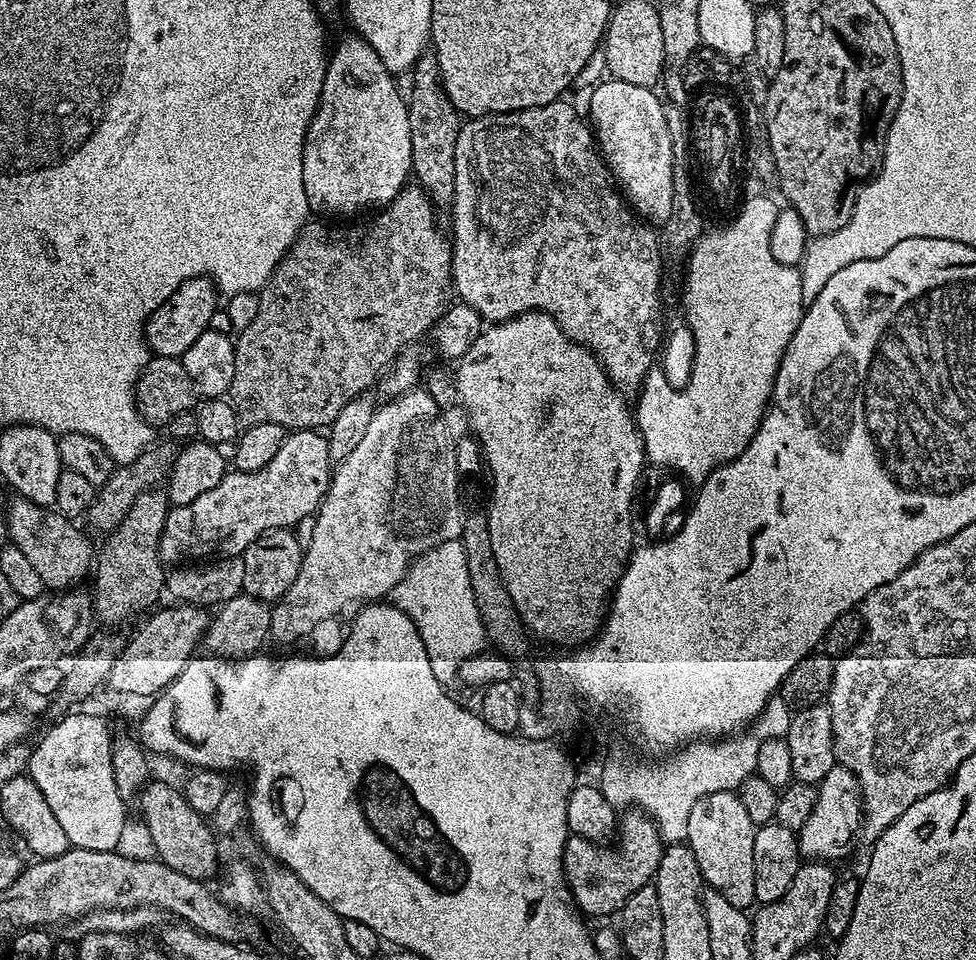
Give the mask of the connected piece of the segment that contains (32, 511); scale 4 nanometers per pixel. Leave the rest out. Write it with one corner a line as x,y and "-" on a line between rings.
16,496
6,505
8,514
8,537
10,542
22,550
27,561
34,566
48,590
68,590
94,568
92,544
75,528
73,521
56,511
55,507
43,508
26,498

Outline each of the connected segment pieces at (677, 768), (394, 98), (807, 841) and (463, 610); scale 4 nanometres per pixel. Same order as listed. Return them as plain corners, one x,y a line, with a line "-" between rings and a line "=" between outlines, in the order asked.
773,698
762,710
762,714
757,716
755,724
751,725
739,738
720,738
715,742
693,742
681,747
675,753
676,756
665,768
660,768
652,776
652,793
648,796
646,811
656,822
656,828
660,832
660,839
668,844
678,844
687,841
687,822
690,817
690,810
700,798
707,795
716,794
718,791
735,793
745,781
756,775
758,766
758,750
760,744
767,740
785,739
790,730
790,722
794,715
793,709
789,708
785,700
=
349,34
345,40
340,40
336,44
336,49
331,49
328,56
328,65
326,66
326,78
322,82
322,94
320,95
320,104
316,108
314,118
308,127
308,133
304,139
304,153
302,154
302,186
306,186
306,202
317,217
328,218
324,216
356,216
359,212
364,212
367,208
379,210
393,200
400,189
409,183
412,176
412,155
410,154
410,118
408,117
408,102
405,93
400,92
396,85
397,77
378,58
378,54
368,43
360,36
=
834,767
822,778
816,790
816,805
810,812
806,826
798,833
801,857
812,862
836,862
848,848
852,835
862,828
864,806
860,798
860,783
850,770
=
459,540
442,542
442,546
431,548
429,552
422,553
408,567
408,572
404,575
400,585
391,592
390,600
398,610
402,610
408,615
410,622
414,622
429,654
443,652
442,662
439,661
438,671
435,674
438,682
447,688
454,687
455,683
458,684
460,668
463,663
475,653
483,653
486,648
486,637
478,610
478,602
474,602
474,590
470,590
470,569
466,566
466,550

